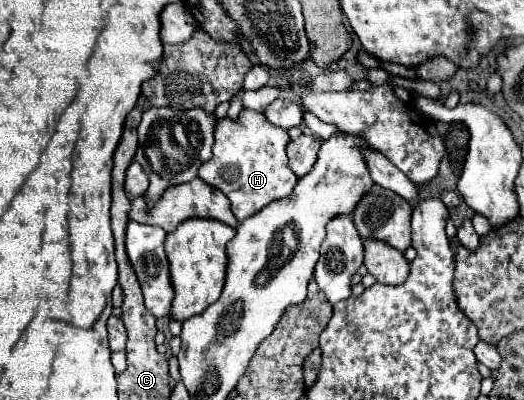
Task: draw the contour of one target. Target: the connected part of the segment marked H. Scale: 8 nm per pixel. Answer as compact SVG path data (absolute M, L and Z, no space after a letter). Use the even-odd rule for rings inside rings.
M242 109L238 119L216 119L212 159L200 165L198 177L228 197L238 223L242 223L268 203L288 197L298 183L298 177L288 167L288 141L290 137L284 129L268 123L268 119L256 111Z

